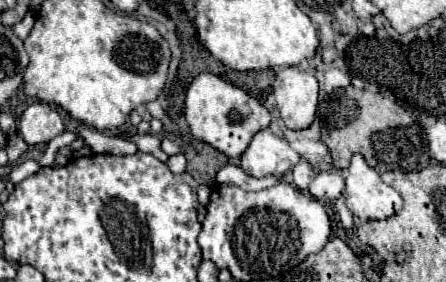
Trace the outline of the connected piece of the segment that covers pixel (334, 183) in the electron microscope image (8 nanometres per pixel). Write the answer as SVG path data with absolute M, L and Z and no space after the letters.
M319 172L309 186L309 194L319 202L331 202L343 194L343 188L345 188L345 182L343 182L341 174Z

